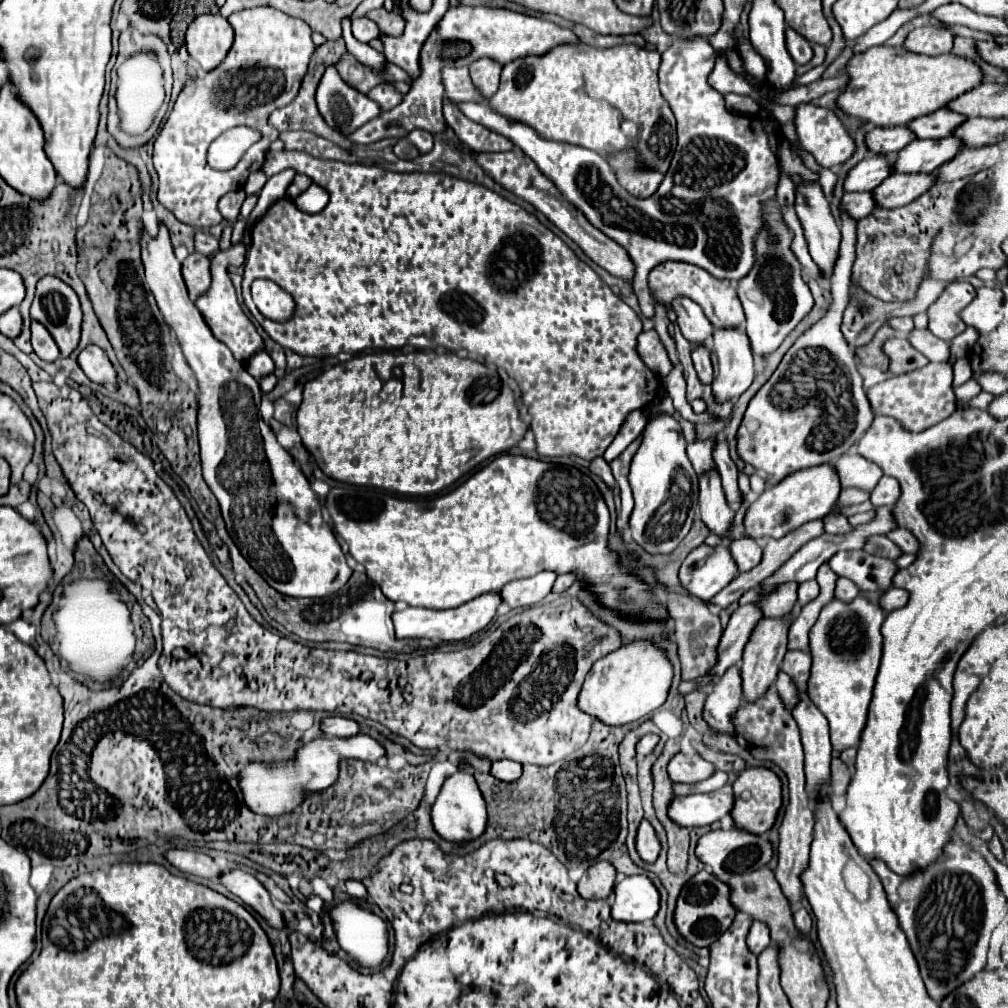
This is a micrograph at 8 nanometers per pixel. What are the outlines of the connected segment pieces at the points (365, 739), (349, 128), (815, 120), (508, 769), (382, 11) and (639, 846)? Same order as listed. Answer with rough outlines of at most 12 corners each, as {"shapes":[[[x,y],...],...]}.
{"shapes":[[[366,734],[320,738],[294,762],[240,772],[246,804],[278,816],[302,790],[336,782],[338,762],[386,756]],[[334,66],[324,72],[316,102],[326,124],[354,132],[380,112],[348,88]],[[798,104],[802,148],[832,168],[852,156],[854,140],[832,110]],[[496,760],[490,774],[504,782],[514,782],[522,766],[512,760]],[[384,7],[371,10],[381,33],[401,36],[404,19]],[[646,819],[636,834],[636,850],[646,864],[660,852],[656,832]]]}

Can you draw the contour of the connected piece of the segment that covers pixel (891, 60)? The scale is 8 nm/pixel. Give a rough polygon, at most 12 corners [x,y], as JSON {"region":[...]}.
{"region":[[854,54],[836,106],[904,126],[978,86],[954,54]]}

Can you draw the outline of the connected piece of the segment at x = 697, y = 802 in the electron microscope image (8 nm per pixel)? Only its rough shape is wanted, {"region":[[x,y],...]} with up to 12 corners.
{"region":[[732,792],[674,796],[668,818],[706,826],[732,810]]}

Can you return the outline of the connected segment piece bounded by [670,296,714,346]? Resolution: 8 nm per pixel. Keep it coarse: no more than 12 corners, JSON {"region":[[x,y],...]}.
{"region":[[696,302],[670,306],[692,346],[710,342],[714,328]]}

